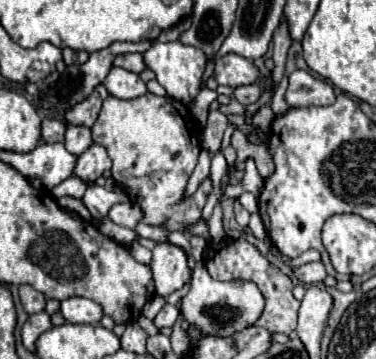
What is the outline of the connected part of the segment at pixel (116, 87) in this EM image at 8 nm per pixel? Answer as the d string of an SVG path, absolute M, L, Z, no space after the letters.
M118 66L110 70L110 74L106 76L102 84L110 92L110 96L120 98L120 100L132 100L146 94L146 84L140 80L140 76Z

